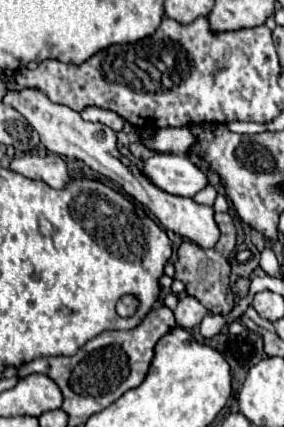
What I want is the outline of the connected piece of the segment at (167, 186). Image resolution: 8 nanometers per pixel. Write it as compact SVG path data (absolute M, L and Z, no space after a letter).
M152 154L144 160L142 172L160 190L176 196L194 196L208 184L206 174L188 156L178 154Z

